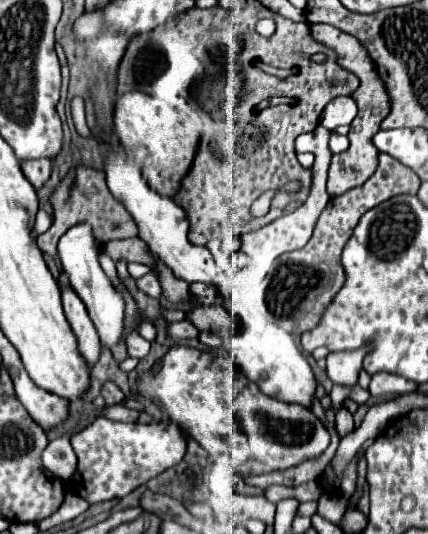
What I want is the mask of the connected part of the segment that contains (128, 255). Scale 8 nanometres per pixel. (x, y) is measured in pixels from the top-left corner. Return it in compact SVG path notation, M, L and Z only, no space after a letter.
M132 237L132 239L116 239L116 241L106 241L102 245L102 253L108 255L114 263L118 261L138 261L138 263L144 263L148 267L154 265L154 259L148 251L148 245L138 239L138 237Z

